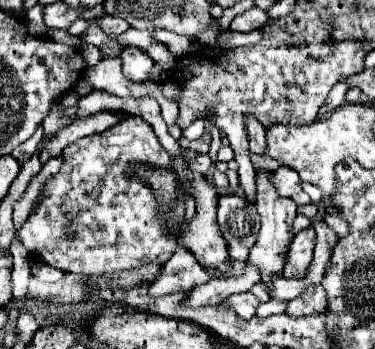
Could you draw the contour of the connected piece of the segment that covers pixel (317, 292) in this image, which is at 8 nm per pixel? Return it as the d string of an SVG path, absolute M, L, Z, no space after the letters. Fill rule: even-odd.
M320 285L316 289L306 289L302 297L296 297L288 303L288 315L292 317L304 317L304 315L314 315L314 313L324 313L326 311L326 293Z

